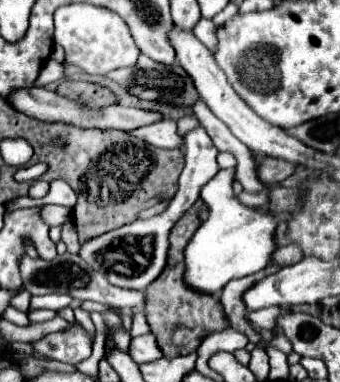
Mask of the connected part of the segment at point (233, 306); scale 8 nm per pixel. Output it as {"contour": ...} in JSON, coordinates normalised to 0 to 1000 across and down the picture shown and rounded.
{"contour":[[[785,696],[779,707],[768,707],[762,717],[744,723],[721,723],[703,733],[679,733],[656,764],[650,764],[650,796],[662,806],[662,822],[674,832],[674,848],[685,864],[703,864],[715,874],[726,874],[726,885],[756,901],[762,890],[774,890],[732,848],[721,832],[721,801],[715,801],[715,759],[726,759],[726,749],[738,749],[738,738],[762,738],[762,728],[779,728],[785,717],[803,717],[809,707],[821,707],[821,696]]]}

